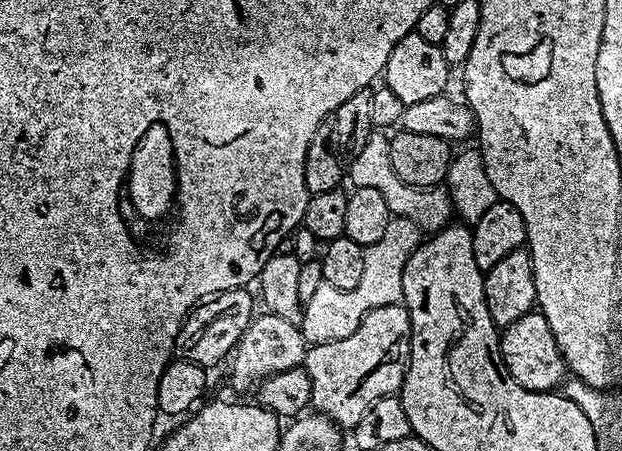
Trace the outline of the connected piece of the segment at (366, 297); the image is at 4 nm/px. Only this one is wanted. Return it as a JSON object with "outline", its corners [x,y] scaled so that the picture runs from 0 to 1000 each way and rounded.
{"outline":[[[632,479],[621,501],[621,519],[608,528],[608,537],[590,543],[588,601],[582,605],[582,625],[569,634],[569,643],[551,647],[539,634],[518,627],[505,643],[498,670],[486,676],[482,736],[489,743],[490,765],[543,758],[550,749],[563,749],[569,732],[595,696],[595,687],[608,687],[608,678],[627,678],[645,672],[650,663],[646,643],[646,608],[653,599],[653,581],[666,563],[672,539],[672,501],[659,483]]]}

